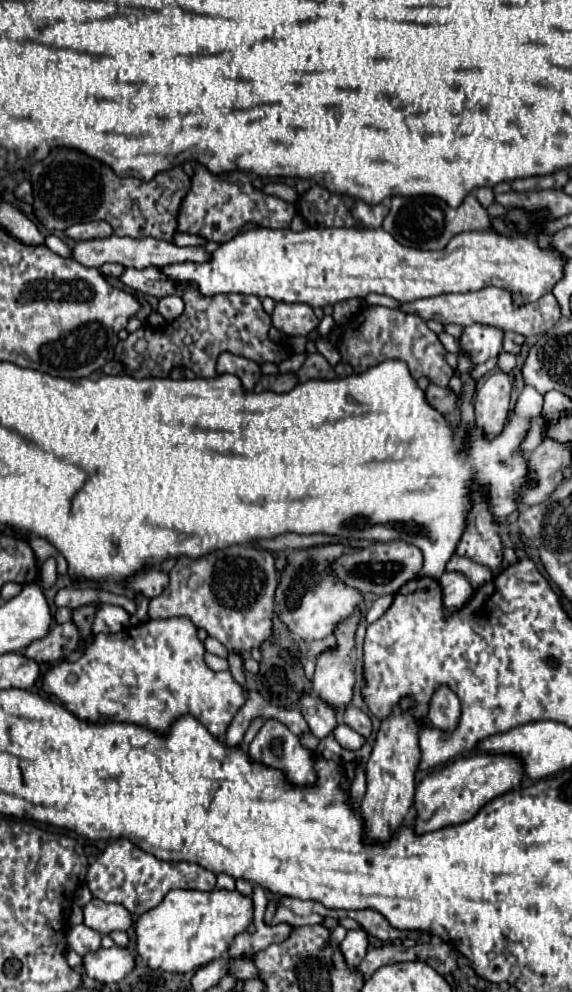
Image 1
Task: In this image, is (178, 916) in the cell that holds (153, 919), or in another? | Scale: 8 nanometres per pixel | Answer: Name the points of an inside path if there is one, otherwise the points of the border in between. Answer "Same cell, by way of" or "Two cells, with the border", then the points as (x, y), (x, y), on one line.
Same cell, by way of (165, 919)

